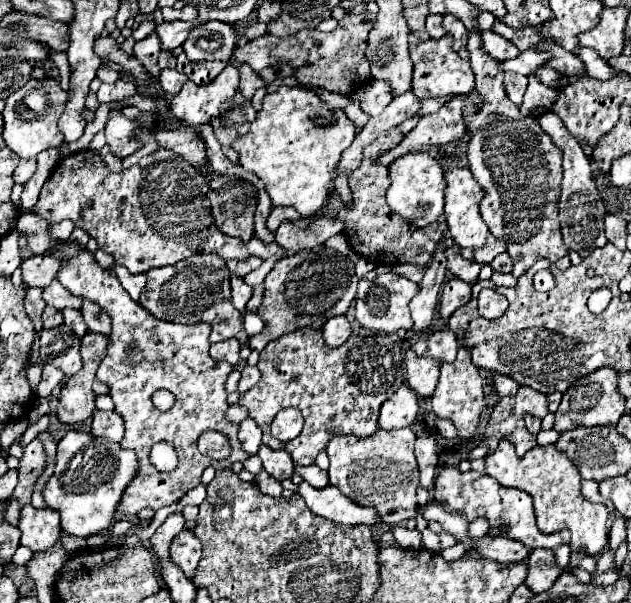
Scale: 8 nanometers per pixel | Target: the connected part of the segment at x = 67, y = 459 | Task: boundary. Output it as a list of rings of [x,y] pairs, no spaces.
[[[69,430],[57,444],[55,472],[43,488],[45,504],[59,512],[61,528],[73,536],[91,536],[107,532],[113,524],[117,502],[137,474],[137,456],[123,450],[117,442],[95,438],[87,432]]]

